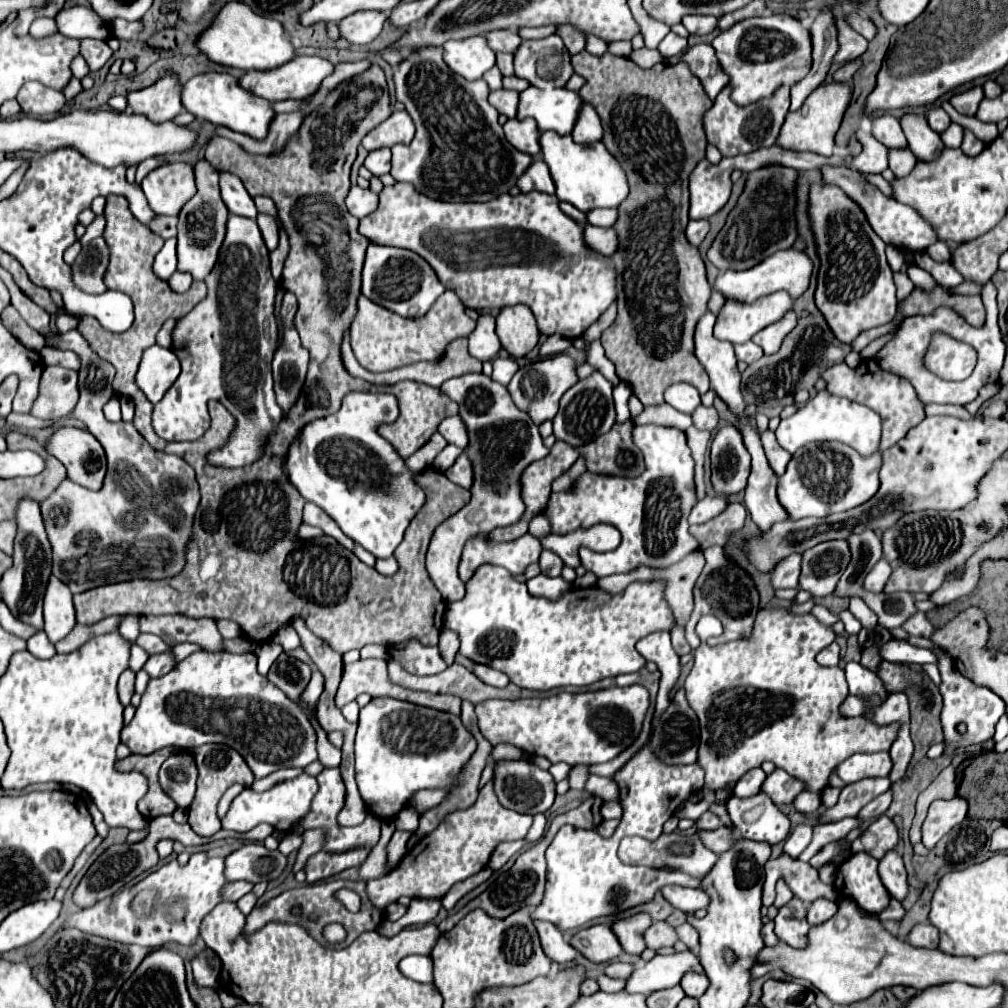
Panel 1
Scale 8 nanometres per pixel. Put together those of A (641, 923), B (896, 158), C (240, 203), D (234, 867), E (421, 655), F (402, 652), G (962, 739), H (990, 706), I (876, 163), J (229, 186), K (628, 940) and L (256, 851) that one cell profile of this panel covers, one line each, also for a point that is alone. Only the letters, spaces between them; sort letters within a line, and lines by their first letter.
A K
B
C J
D L
E F
G H
I

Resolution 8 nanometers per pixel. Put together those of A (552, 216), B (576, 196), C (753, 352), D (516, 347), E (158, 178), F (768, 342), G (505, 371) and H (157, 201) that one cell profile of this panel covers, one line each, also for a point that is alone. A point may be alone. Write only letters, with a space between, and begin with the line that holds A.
A
B
C
D
E H
F
G

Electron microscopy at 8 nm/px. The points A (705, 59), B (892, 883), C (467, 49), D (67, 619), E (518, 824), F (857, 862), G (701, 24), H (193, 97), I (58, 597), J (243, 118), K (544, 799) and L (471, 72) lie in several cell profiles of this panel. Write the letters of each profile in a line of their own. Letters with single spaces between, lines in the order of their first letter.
A
B
C L
D I
E
F
G
H J
K

